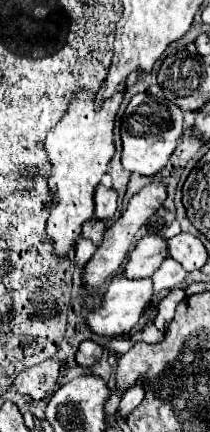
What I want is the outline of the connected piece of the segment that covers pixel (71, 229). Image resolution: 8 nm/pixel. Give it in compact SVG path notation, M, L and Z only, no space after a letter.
M79 90L73 94L67 114L47 134L45 150L51 164L51 176L49 176L51 214L47 220L47 234L53 242L53 254L57 260L63 260L69 254L69 250L77 246L83 222L91 220L95 214L93 210L95 188L99 186L101 176L107 172L109 160L115 154L113 128L121 98L123 94L115 94L111 100L103 102Z

